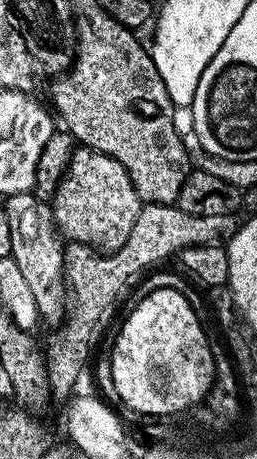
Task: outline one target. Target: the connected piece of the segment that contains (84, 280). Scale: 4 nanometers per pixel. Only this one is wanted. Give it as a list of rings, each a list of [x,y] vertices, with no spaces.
[[[148,203],[140,206],[133,233],[129,233],[129,241],[125,241],[121,249],[100,253],[83,243],[68,242],[63,249],[63,277],[69,292],[69,317],[64,318],[56,330],[60,331],[52,337],[51,344],[45,347],[52,392],[76,390],[75,382],[95,347],[95,338],[102,333],[107,318],[118,309],[119,298],[130,279],[137,278],[139,274],[142,276],[156,265],[166,264],[163,262],[170,255],[178,256],[186,247],[219,245],[232,239],[241,226],[240,220],[237,220],[235,215],[201,217],[185,213],[177,205]]]

